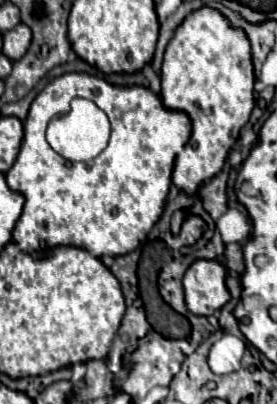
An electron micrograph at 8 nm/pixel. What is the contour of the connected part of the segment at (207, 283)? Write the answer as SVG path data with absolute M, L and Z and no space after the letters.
M196 260L184 274L186 306L196 316L212 316L228 300L226 270L216 260Z

